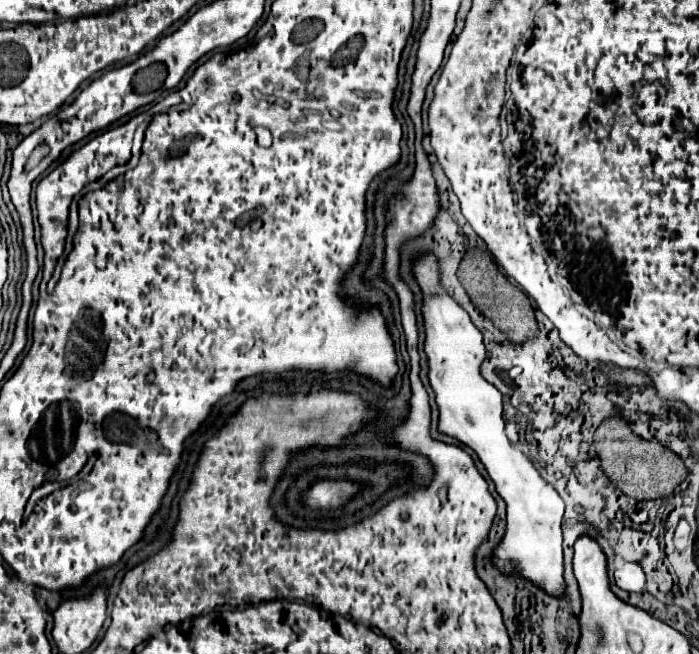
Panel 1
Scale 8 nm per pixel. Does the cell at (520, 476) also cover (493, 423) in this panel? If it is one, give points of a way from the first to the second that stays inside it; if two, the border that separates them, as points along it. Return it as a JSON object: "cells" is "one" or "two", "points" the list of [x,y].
{"cells":"one","points":[[496,452]]}

